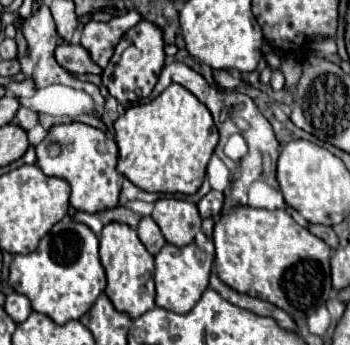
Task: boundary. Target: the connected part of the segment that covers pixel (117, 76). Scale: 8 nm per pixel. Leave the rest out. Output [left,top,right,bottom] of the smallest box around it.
[102,20,164,104]

